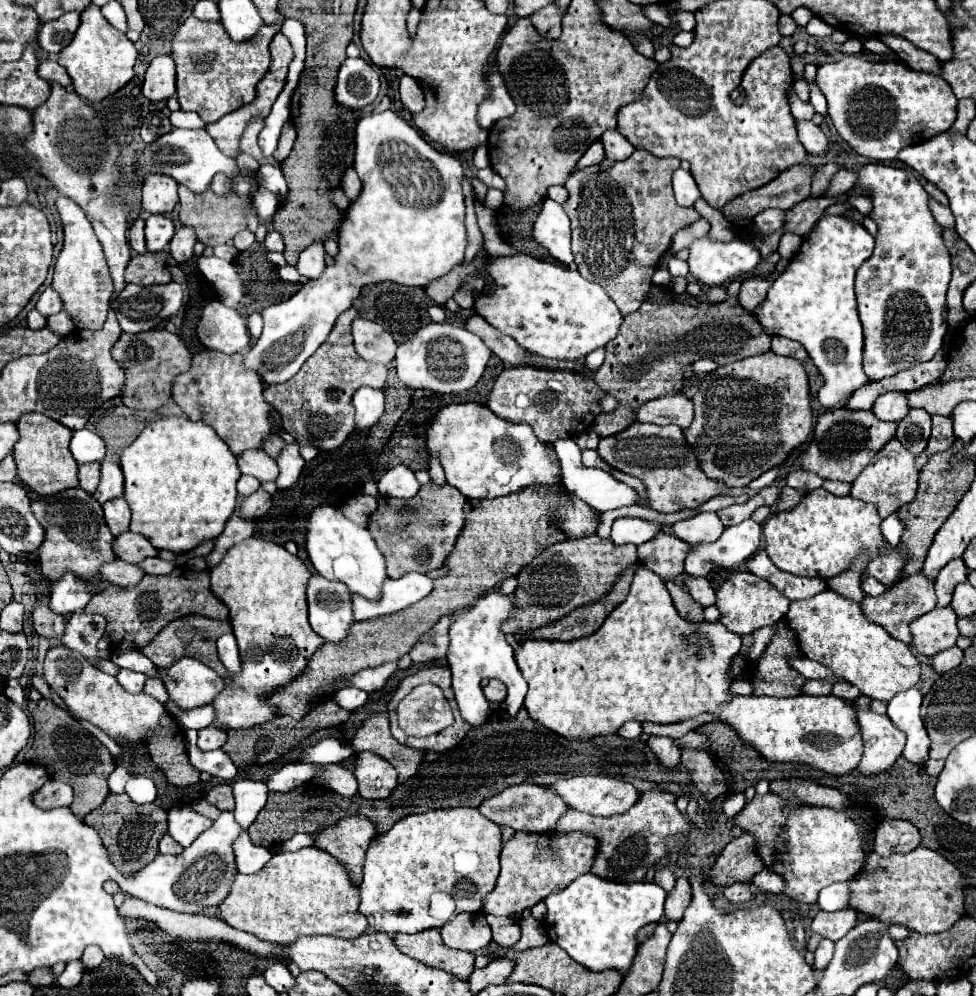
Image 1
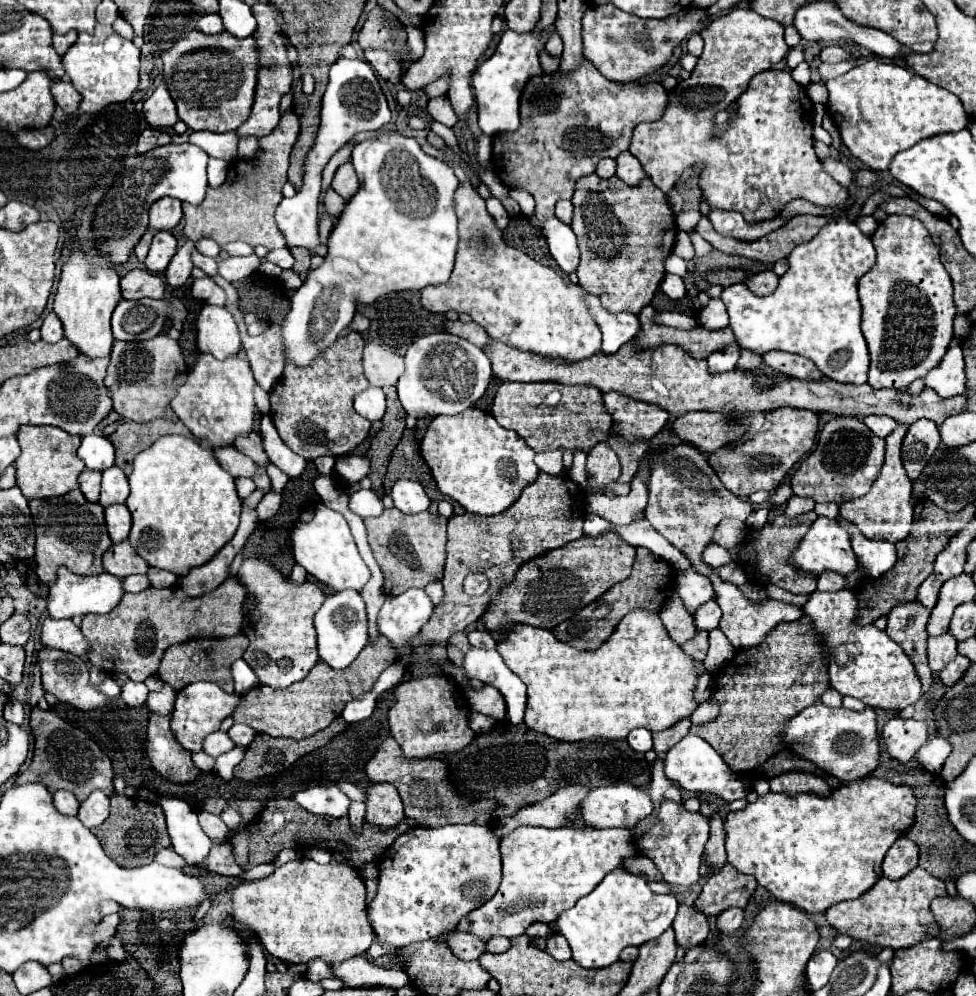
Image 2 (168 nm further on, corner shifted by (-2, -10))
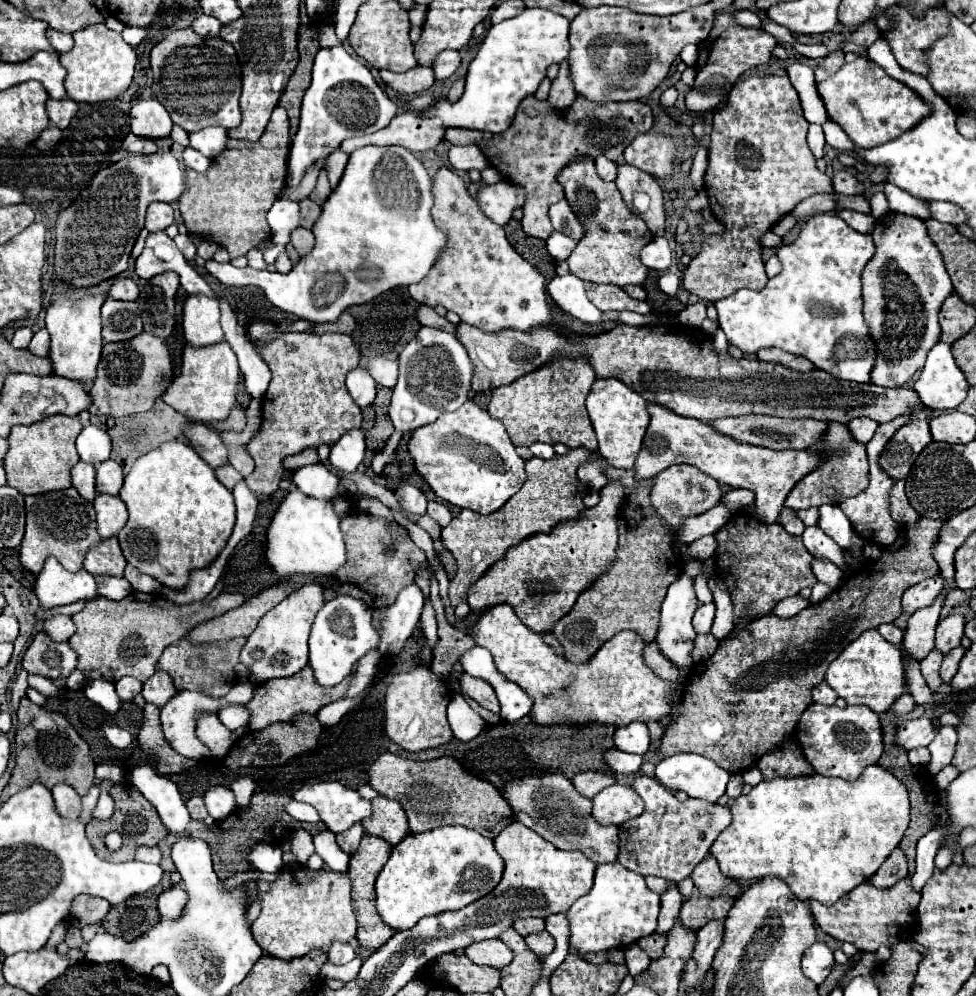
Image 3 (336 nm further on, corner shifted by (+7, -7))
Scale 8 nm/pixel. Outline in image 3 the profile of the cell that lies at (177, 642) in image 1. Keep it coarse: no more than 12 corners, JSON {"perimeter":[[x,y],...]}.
{"perimeter":[[245,638],[165,648],[157,668],[177,690],[221,698],[237,684]]}

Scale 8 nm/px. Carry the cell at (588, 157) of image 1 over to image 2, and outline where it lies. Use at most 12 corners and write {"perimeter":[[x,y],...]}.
{"perimeter":[[602,159],[596,167],[602,179],[616,175],[616,161]]}

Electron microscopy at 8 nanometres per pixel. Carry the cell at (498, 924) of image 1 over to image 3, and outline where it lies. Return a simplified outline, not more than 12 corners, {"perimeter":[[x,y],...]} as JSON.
{"perimeter":[[499,938],[473,942],[465,954],[471,962],[497,970],[513,952]]}

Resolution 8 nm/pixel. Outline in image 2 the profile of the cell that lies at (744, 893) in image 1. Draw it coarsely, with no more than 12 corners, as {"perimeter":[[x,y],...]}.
{"perimeter":[[730,907],[718,915],[720,933],[732,935],[744,921],[744,911]]}

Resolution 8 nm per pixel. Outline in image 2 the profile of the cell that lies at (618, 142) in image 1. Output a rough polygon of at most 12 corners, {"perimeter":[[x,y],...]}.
{"perimeter":[[626,153],[616,159],[616,175],[632,187],[646,179],[646,171]]}

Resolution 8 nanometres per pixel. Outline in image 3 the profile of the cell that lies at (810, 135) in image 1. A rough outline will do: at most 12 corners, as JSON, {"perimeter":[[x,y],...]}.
{"perimeter":[[847,170],[833,174],[837,194],[863,194],[863,184]]}

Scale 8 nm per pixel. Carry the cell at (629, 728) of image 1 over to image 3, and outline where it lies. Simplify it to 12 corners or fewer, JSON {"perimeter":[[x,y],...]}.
{"perimeter":[[641,722],[615,730],[621,752],[645,754],[649,730]]}

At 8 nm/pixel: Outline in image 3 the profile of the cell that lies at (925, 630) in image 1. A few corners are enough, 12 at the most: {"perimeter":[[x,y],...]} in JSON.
{"perimeter":[[931,650],[921,660],[921,674],[929,688],[939,688],[943,654]]}

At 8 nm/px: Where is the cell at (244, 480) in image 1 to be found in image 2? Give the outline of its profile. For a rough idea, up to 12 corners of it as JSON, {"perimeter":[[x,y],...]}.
{"perimeter":[[236,479],[236,491],[240,499],[246,499],[254,489],[252,479]]}

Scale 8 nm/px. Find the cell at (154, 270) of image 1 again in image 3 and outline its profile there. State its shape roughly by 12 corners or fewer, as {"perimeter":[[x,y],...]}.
{"perimeter":[[119,278],[109,288],[117,300],[137,300],[133,278]]}

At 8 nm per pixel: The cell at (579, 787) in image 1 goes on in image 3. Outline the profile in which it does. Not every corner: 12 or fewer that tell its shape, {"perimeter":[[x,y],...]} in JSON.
{"perimeter":[[625,784],[603,788],[593,800],[599,824],[623,824],[644,810]]}

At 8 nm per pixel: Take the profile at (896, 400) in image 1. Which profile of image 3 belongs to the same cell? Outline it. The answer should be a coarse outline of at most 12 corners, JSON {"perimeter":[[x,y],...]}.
{"perimeter":[[853,418],[847,424],[853,438],[867,444],[877,426],[869,418]]}

